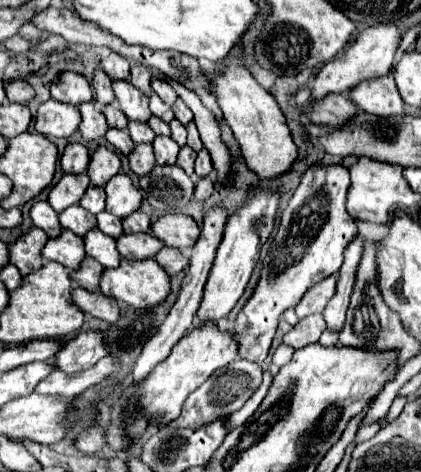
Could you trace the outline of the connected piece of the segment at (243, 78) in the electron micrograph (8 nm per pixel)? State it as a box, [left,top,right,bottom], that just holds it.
[214,44,298,180]

